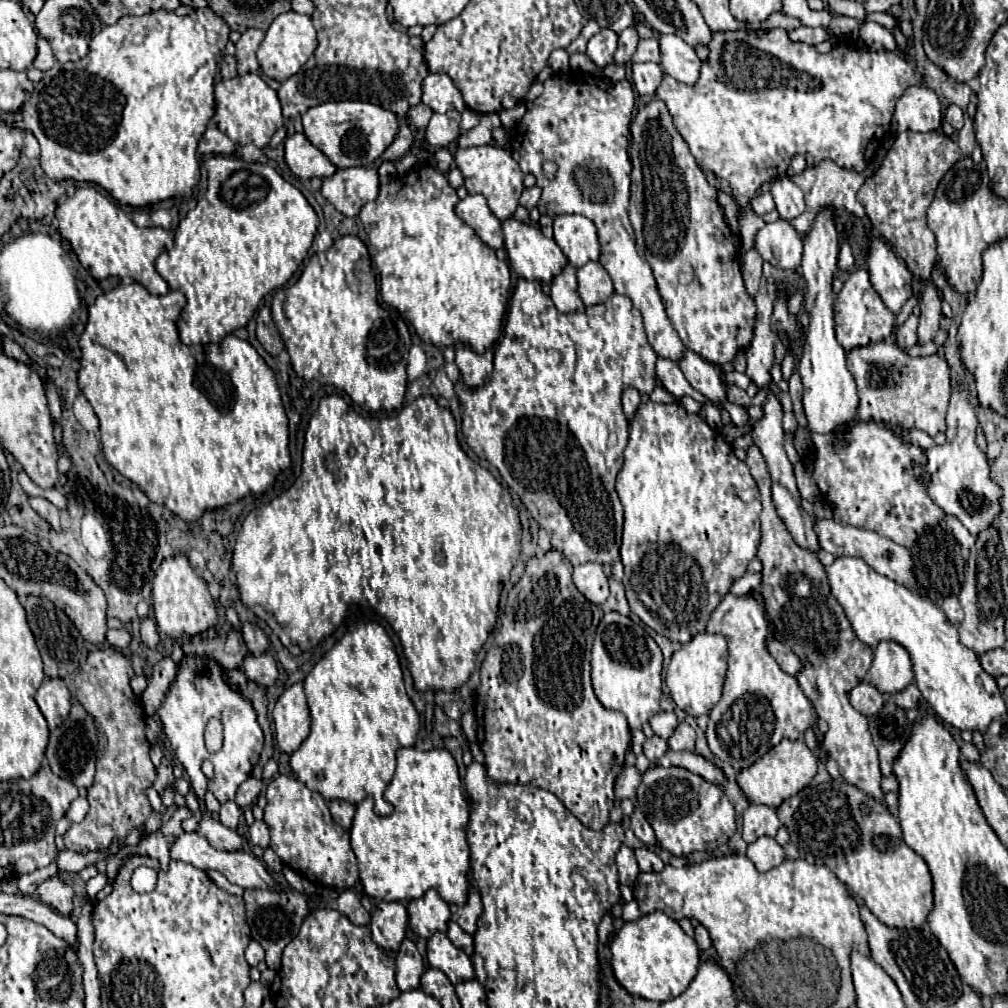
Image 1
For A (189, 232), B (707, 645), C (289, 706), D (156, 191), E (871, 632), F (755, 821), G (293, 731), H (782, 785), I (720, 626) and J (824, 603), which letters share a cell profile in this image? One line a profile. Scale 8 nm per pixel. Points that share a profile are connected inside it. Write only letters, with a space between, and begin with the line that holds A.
A
B
C G
D
E
F
H
I
J

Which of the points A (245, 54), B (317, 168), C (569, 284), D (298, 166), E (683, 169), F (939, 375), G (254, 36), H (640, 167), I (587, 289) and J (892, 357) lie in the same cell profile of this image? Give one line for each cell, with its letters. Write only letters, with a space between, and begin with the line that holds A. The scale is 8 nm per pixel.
A G
B D
C
E H
F J
I

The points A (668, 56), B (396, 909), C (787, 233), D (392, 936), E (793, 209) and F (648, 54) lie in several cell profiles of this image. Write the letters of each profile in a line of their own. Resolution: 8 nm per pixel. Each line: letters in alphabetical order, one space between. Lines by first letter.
A
B D
C
E
F

